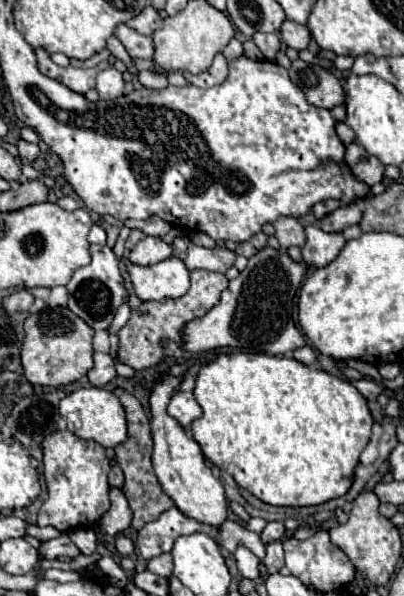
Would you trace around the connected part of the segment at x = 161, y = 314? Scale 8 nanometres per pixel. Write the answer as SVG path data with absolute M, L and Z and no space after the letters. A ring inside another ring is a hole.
M193 270L191 288L185 296L167 298L159 302L143 302L137 310L131 312L129 322L119 330L119 358L135 370L143 370L157 364L163 358L163 348L159 344L161 338L169 338L181 344L179 330L183 328L183 324L187 320L203 316L209 308L213 308L219 302L219 296L225 288L227 288L225 274L209 272L209 270Z

